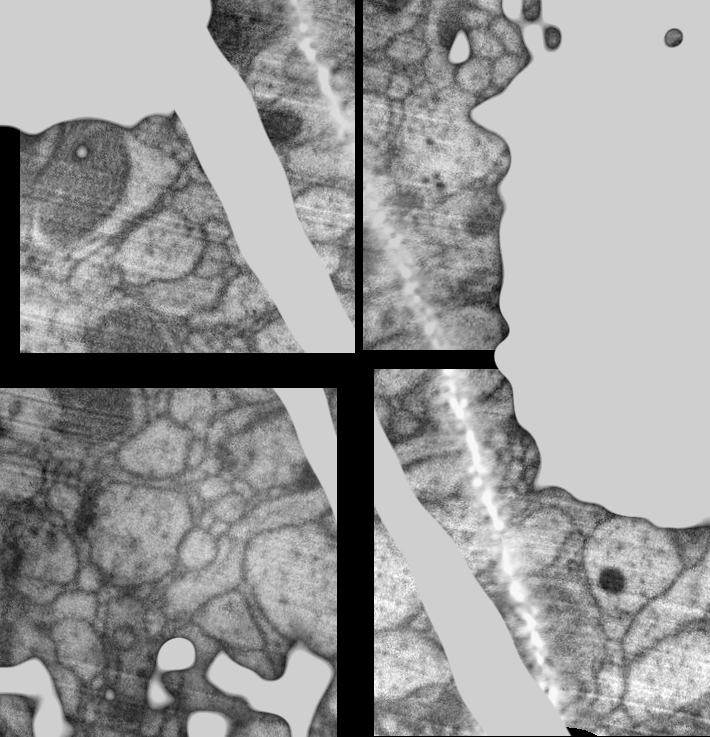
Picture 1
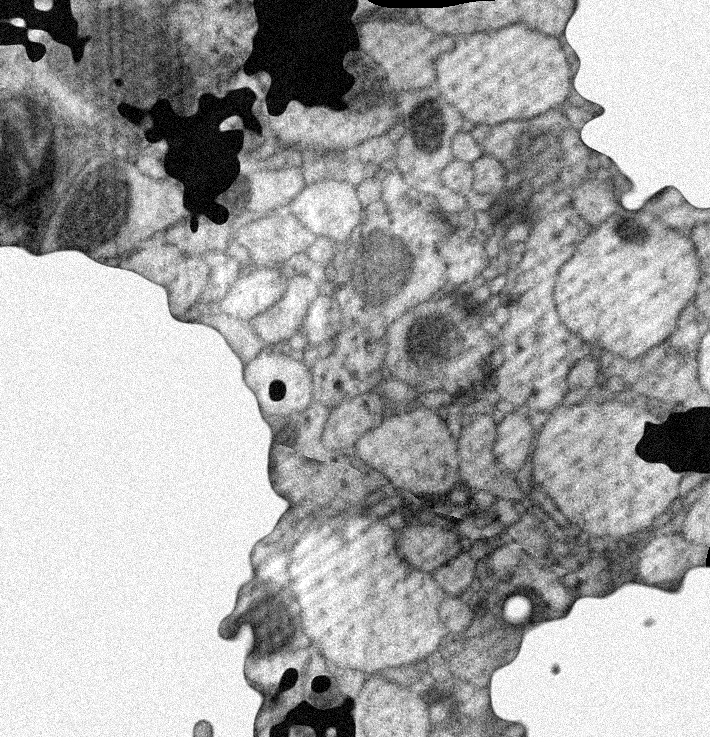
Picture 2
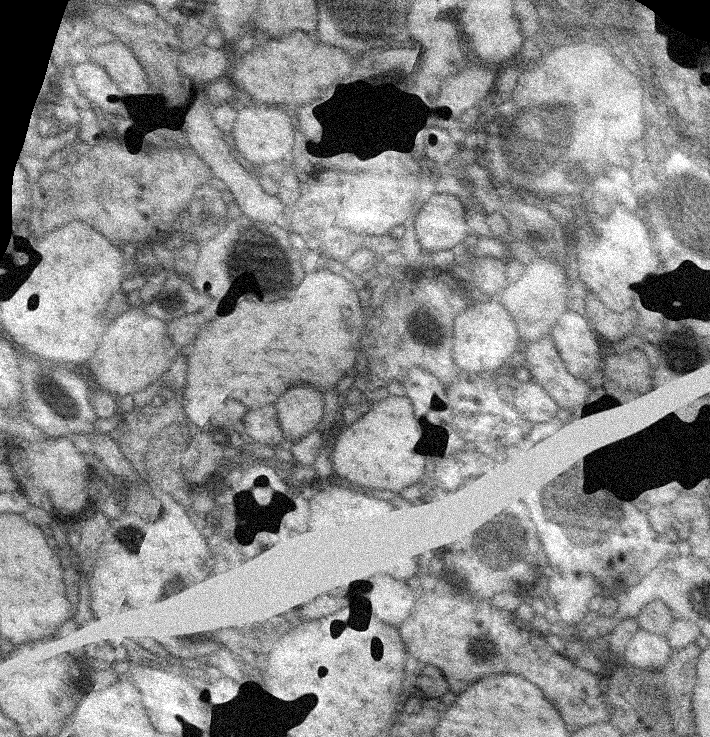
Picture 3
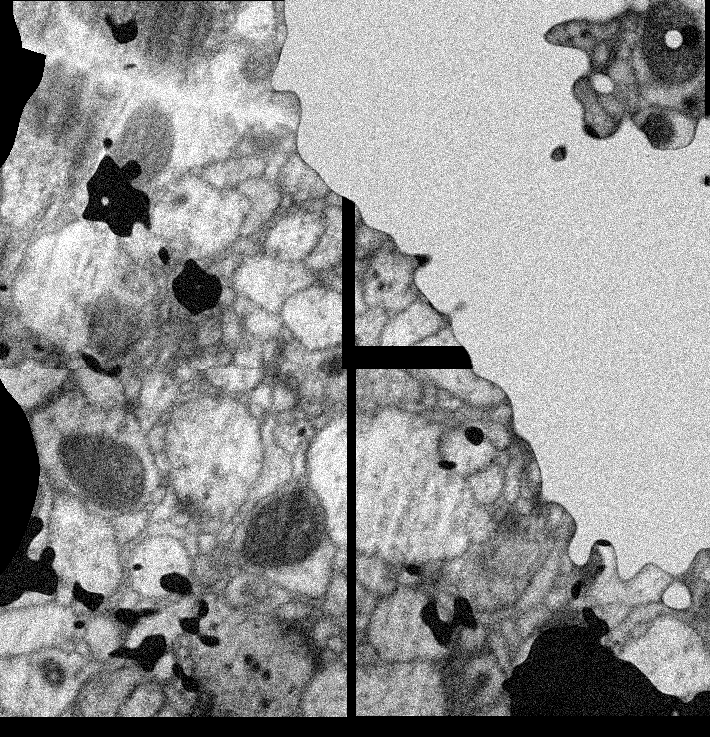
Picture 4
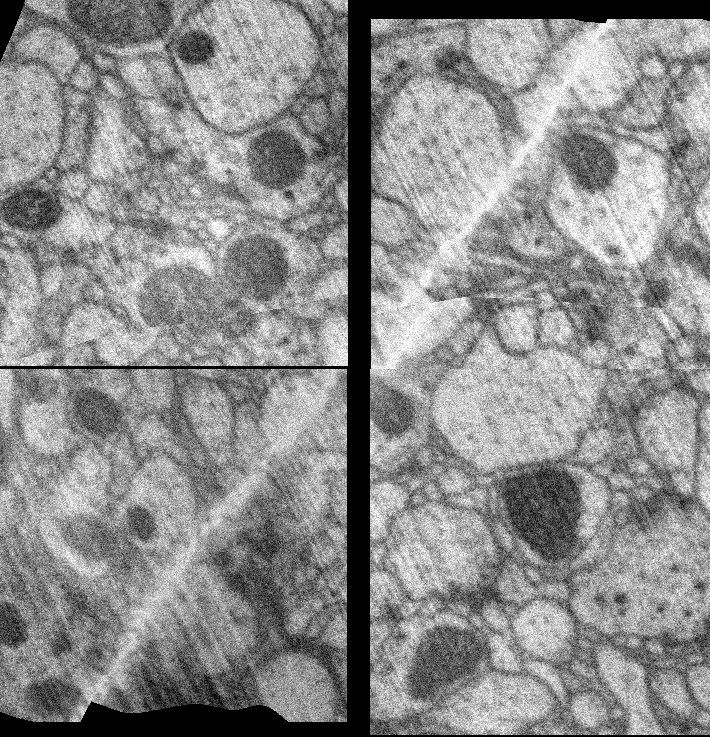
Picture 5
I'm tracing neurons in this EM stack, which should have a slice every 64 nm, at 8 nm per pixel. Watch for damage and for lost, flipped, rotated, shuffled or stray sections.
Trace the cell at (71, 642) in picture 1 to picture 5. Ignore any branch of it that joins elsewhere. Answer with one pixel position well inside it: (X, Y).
(544, 628)

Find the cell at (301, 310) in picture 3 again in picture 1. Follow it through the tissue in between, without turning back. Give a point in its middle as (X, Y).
(328, 596)

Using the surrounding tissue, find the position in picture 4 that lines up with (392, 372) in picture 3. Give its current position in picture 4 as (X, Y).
(395, 374)

